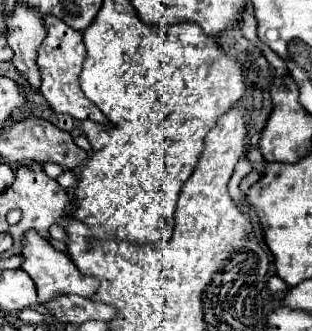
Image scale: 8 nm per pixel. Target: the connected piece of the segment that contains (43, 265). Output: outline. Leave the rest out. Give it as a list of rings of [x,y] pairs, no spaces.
[[[28,231],[22,255],[24,255],[22,269],[28,271],[28,275],[34,279],[34,283],[38,287],[38,303],[40,305],[46,305],[48,301],[52,301],[60,295],[68,295],[68,293],[78,293],[80,297],[94,297],[100,287],[100,281],[96,277],[80,273],[80,269],[76,267],[76,263],[72,261],[72,257],[68,253],[56,251],[48,241],[40,239],[40,235],[36,235],[34,231]]]

